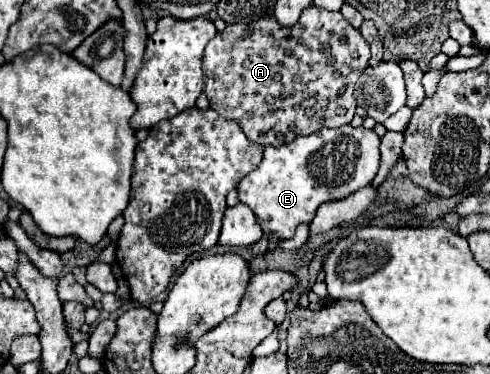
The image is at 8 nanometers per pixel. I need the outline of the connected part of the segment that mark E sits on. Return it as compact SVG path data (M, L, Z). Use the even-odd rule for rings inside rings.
M350 124L340 126L340 128L324 128L324 130L318 130L308 136L298 136L292 142L278 146L278 148L266 146L264 158L258 164L258 168L252 170L248 176L244 176L242 182L238 184L240 202L244 202L246 206L252 208L264 234L276 232L280 238L292 238L298 224L312 222L316 208L322 202L346 198L348 194L368 186L374 180L378 166L380 166L378 146L380 146L380 138L376 136L374 130L366 130L364 126L354 128Z

